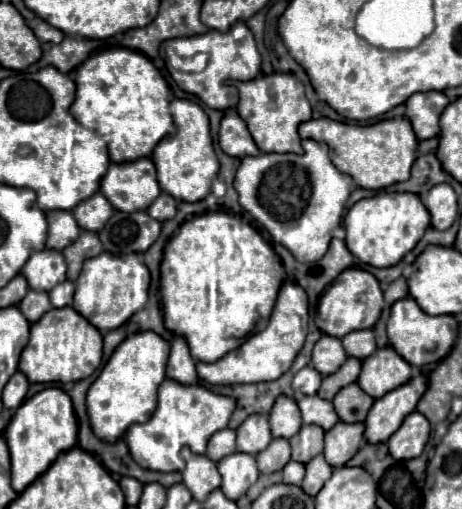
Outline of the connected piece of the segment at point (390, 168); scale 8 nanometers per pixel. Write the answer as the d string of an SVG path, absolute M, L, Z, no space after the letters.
M318 118L318 120L308 120L300 124L298 132L302 138L312 138L328 144L330 158L336 164L336 168L352 176L356 186L368 188L368 190L380 190L394 182L408 180L412 162L416 160L418 140L416 140L416 134L412 132L412 124L408 124L408 118L380 120L370 126L344 124L330 118Z

